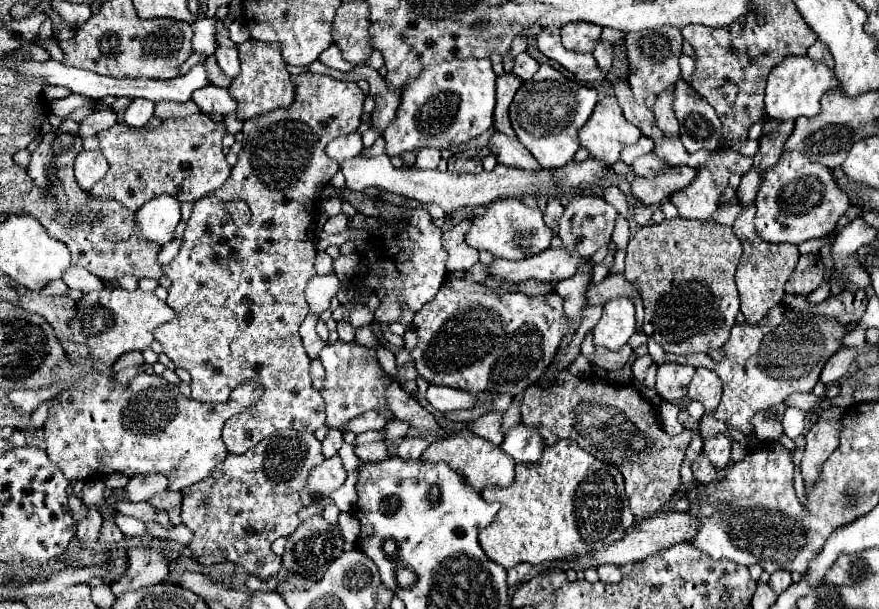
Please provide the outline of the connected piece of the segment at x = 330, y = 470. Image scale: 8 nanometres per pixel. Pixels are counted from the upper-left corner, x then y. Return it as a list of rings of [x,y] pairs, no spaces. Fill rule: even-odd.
[[[335,455],[331,459],[325,459],[323,465],[311,469],[307,485],[299,491],[301,501],[305,507],[325,507],[331,503],[331,491],[335,491],[339,485],[343,485],[347,477],[347,471],[343,469],[343,461]]]

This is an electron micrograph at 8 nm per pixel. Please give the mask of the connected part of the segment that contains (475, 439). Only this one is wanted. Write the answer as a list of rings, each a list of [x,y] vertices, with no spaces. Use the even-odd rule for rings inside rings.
[[[459,431],[459,433],[453,433],[453,435],[447,435],[443,439],[433,441],[423,451],[421,459],[423,461],[443,461],[443,463],[447,463],[453,471],[463,475],[465,481],[479,493],[489,485],[507,487],[507,485],[513,483],[515,461],[511,457],[507,457],[507,453],[499,445],[493,445],[491,441],[475,435],[473,431]]]

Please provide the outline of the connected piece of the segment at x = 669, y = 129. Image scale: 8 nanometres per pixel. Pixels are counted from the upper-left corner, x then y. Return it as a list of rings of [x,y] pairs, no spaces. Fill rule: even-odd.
[[[667,89],[663,93],[657,95],[657,101],[655,101],[655,119],[657,119],[657,127],[663,131],[663,133],[679,133],[679,123],[677,123],[677,117],[673,113],[673,101],[675,101],[675,95],[673,95],[673,89]]]

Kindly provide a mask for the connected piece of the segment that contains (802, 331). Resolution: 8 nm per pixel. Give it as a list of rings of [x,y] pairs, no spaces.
[[[775,305],[759,323],[751,325],[751,323],[741,323],[741,325],[733,325],[731,335],[727,339],[727,345],[721,347],[725,351],[725,359],[723,361],[713,361],[707,355],[687,355],[678,356],[673,353],[665,352],[666,362],[677,362],[681,365],[691,365],[691,367],[705,367],[711,369],[713,373],[717,373],[717,377],[723,381],[723,397],[721,403],[715,411],[715,417],[719,421],[731,421],[743,435],[751,435],[753,433],[753,415],[759,411],[767,411],[775,405],[779,405],[781,401],[785,401],[793,391],[803,391],[809,393],[813,391],[813,387],[819,381],[819,375],[825,367],[825,363],[829,361],[831,355],[835,355],[843,343],[841,339],[847,335],[847,327],[837,323],[837,319],[827,319],[827,317],[815,317],[815,315],[807,315],[803,311],[795,311],[789,309],[785,305]]]

